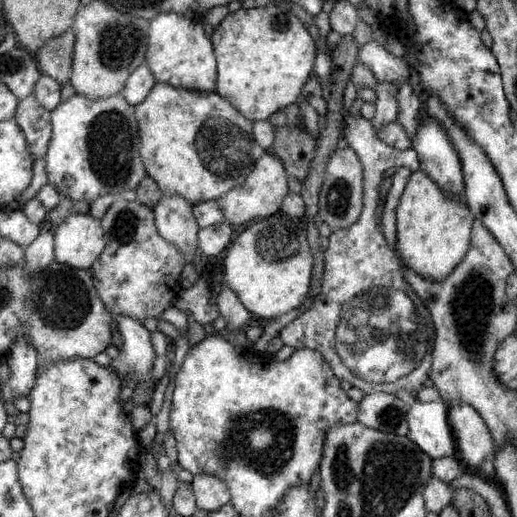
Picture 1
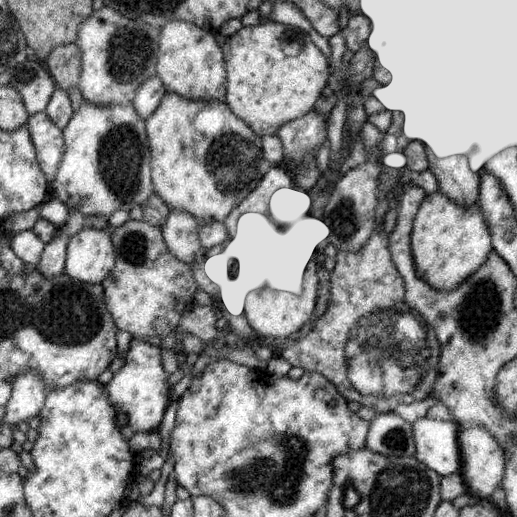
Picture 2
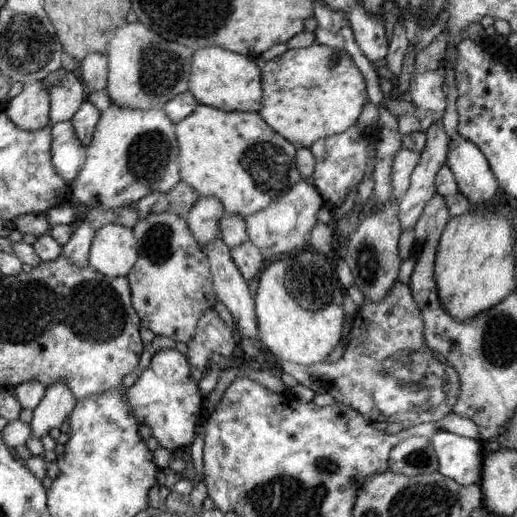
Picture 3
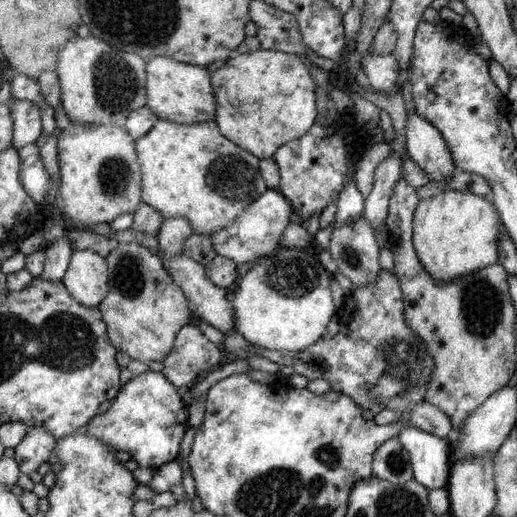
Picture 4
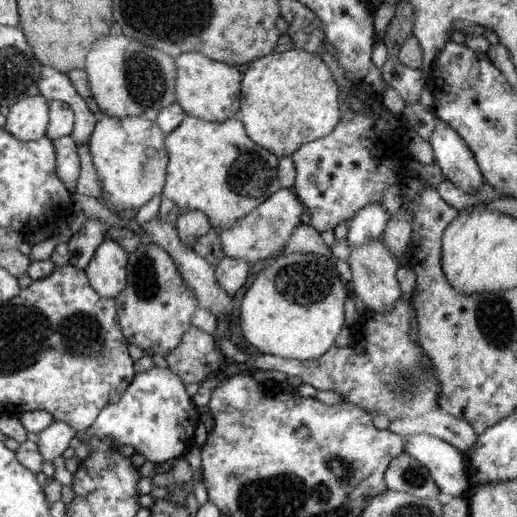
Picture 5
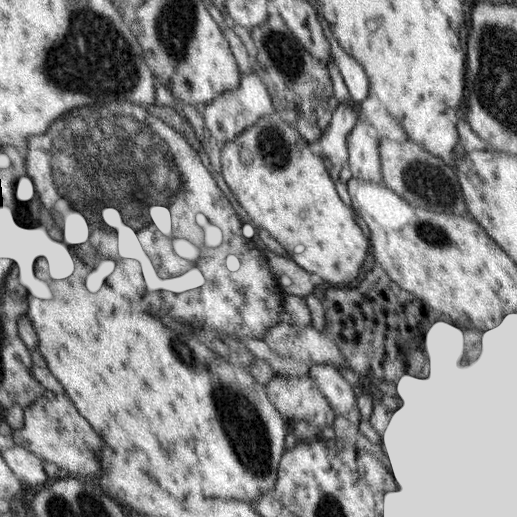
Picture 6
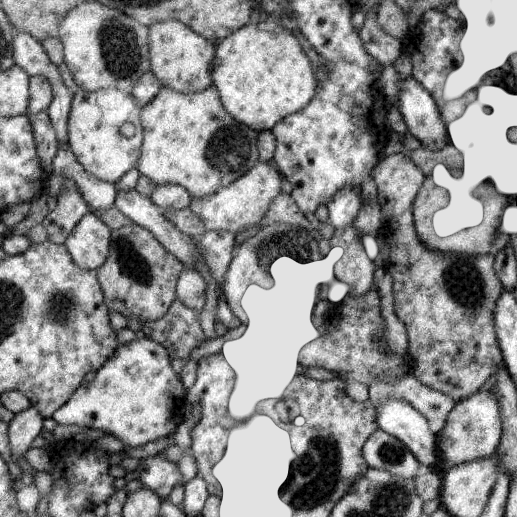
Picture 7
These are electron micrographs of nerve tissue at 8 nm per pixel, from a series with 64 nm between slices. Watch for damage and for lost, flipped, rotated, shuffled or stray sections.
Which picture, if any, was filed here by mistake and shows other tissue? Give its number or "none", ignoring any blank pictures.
6

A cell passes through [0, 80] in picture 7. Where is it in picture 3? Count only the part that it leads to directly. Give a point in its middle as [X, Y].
[30, 108]

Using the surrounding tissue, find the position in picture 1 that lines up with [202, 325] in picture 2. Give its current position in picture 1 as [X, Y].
[191, 306]

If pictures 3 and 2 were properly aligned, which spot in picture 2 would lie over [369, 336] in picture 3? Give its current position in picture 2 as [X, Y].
[344, 299]

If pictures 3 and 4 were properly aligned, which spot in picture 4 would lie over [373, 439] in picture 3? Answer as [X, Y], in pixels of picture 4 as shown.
[360, 431]

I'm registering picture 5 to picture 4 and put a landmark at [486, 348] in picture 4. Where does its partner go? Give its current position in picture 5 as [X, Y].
[506, 365]

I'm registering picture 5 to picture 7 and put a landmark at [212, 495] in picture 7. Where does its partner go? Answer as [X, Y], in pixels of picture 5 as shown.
[224, 516]

